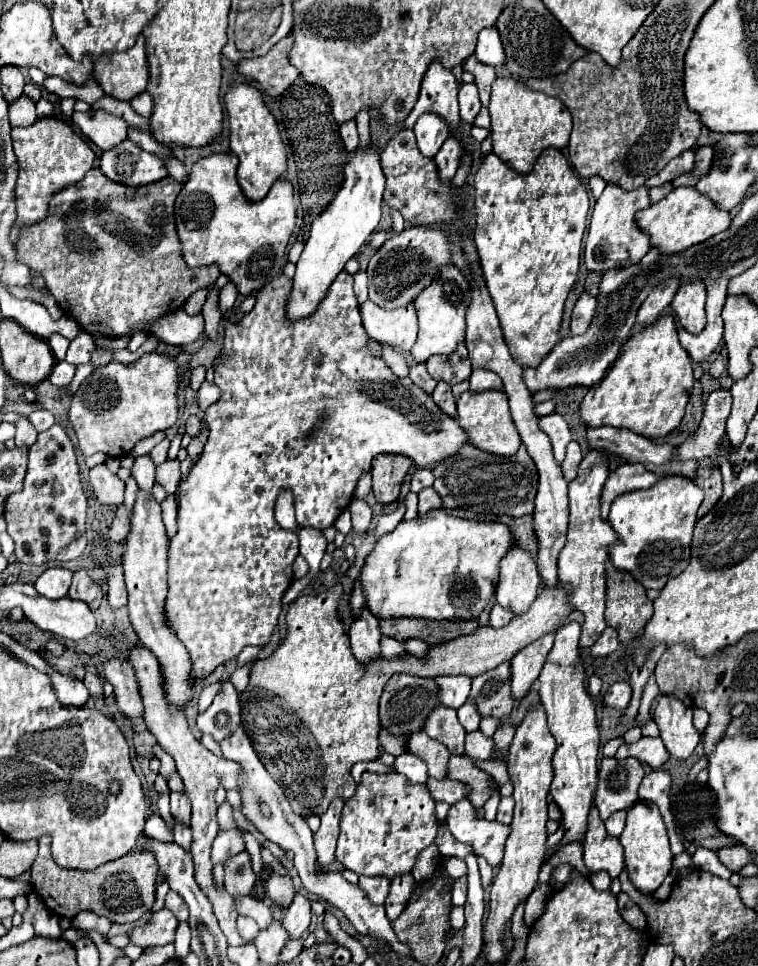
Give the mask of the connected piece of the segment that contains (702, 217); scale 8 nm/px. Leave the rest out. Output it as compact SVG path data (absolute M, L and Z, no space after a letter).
M678 187L670 191L662 201L650 205L644 211L636 213L636 223L650 235L650 243L660 249L660 253L678 253L696 243L702 243L716 233L722 233L730 227L732 217L728 211L720 211L706 195L700 195L694 187Z

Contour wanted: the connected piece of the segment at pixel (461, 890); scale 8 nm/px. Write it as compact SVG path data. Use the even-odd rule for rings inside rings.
M460 877L452 885L452 903L454 905L464 905L464 901L466 901L466 879Z

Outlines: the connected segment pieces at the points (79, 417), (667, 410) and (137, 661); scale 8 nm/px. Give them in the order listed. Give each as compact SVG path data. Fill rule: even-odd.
M144 353L134 363L108 363L94 369L72 395L70 423L84 455L102 451L124 457L132 447L156 431L166 431L178 421L178 361L164 353Z
M664 315L622 345L618 359L606 371L604 379L588 389L580 405L580 415L588 427L612 425L650 439L664 437L680 425L692 387L692 359L678 341L674 317Z
M136 643L130 651L130 663L136 671L136 679L140 685L140 693L144 699L144 721L146 727L152 731L152 735L156 737L156 741L162 745L162 749L176 761L176 769L184 781L186 787L186 795L192 803L192 857L194 857L194 867L196 867L196 883L200 885L200 889L208 895L208 899L212 901L214 907L214 915L220 923L222 933L228 939L228 945L234 947L244 947L248 945L244 939L240 939L240 933L236 929L236 909L232 903L232 895L228 895L226 891L218 891L214 887L214 879L212 879L212 861L210 861L210 847L212 841L216 839L218 833L218 823L216 823L216 803L214 803L214 793L218 787L240 787L240 763L232 763L228 759L220 759L214 753L210 753L200 741L196 741L196 737L190 733L188 721L186 721L186 713L184 709L176 707L172 709L170 703L166 701L164 695L164 683L162 683L162 673L160 673L160 663L158 659L152 655L152 651L144 649L140 643Z

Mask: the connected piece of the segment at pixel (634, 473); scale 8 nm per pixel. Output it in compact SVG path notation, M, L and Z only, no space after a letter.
M642 463L620 465L616 471L610 473L610 477L604 485L604 491L602 491L602 517L604 519L608 517L610 505L618 495L628 493L628 491L636 491L636 489L648 489L658 479L662 479L662 477L648 471L648 469L644 469Z

